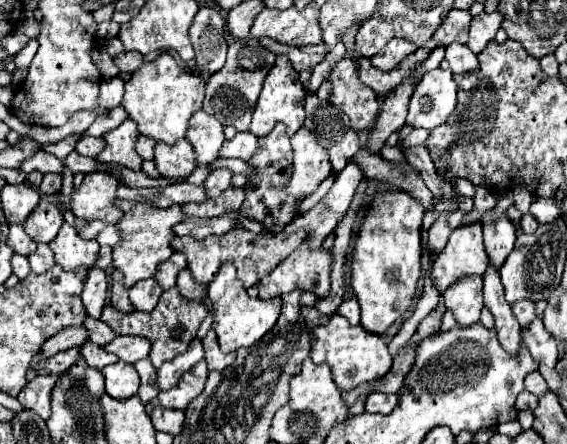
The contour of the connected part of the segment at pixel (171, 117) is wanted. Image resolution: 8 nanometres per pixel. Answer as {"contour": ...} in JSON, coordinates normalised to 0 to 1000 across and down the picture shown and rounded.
{"contour":[[[286,119],[279,133],[254,142],[233,164],[219,191],[219,218],[212,236],[222,245],[226,264],[240,273],[250,304],[303,327],[325,309],[332,268],[356,241],[360,196],[363,187],[353,173],[328,164],[300,119]]]}

